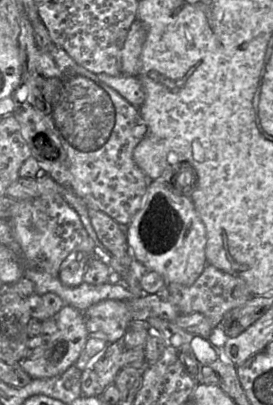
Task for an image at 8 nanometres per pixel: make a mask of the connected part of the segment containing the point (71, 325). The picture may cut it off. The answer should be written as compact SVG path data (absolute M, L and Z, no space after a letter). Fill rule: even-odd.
M65 305L55 316L55 320L57 331L49 337L43 354L36 359L23 359L20 363L32 379L51 378L65 372L76 363L90 337L84 312L73 306Z

